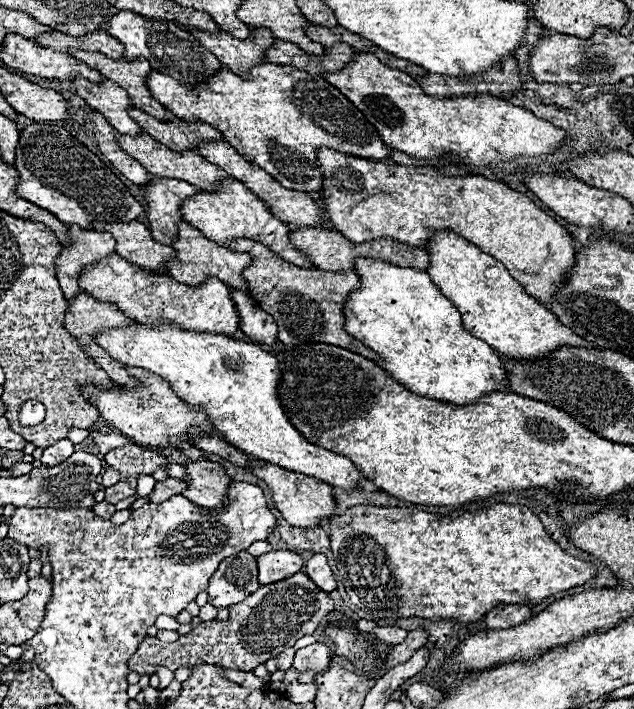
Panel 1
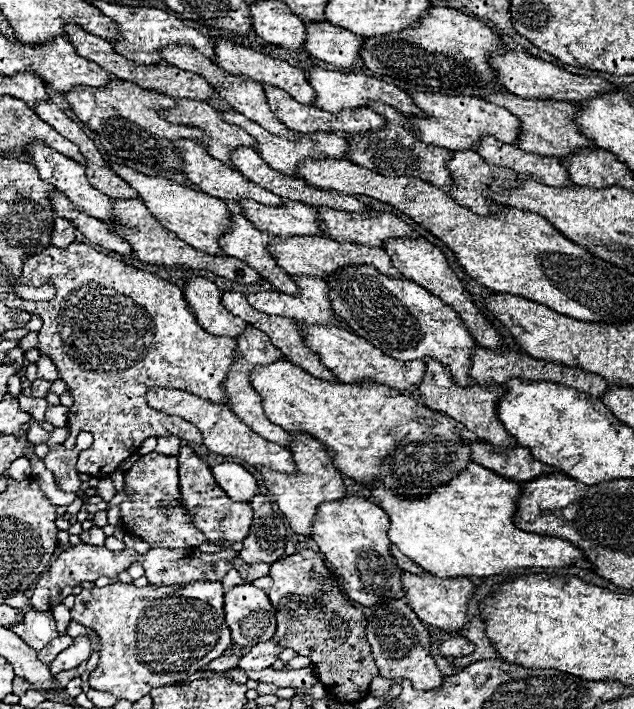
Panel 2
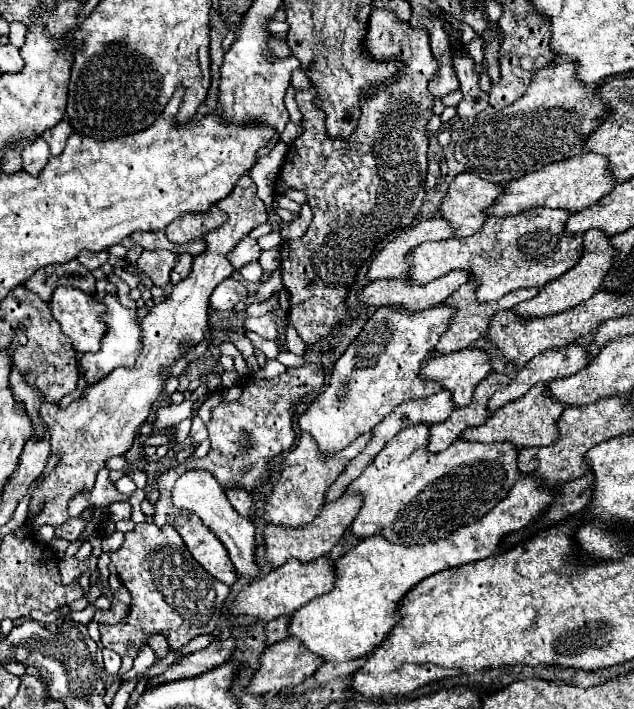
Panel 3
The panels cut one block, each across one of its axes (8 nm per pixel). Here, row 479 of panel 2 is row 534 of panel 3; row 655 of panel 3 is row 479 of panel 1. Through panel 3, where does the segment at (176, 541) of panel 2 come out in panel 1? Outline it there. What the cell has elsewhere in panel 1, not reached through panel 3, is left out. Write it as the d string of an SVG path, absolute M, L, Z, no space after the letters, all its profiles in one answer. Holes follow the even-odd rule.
M128 444L124 448L116 448L105 455L105 462L110 468L120 472L120 482L106 488L106 502L116 504L134 494L136 480L140 474L154 474L160 466L168 468L168 458L160 456L156 450L142 448L138 444Z

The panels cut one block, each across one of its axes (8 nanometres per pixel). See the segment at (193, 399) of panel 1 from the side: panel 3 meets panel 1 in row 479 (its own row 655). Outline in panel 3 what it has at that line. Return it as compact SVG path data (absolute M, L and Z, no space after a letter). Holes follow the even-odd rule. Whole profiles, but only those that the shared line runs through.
M520 476L512 492L508 492L508 496L496 508L492 508L492 512L488 512L482 520L460 528L452 534L452 538L412 548L392 544L382 536L360 540L358 546L334 560L336 580L332 592L310 600L306 606L294 612L288 626L290 636L296 636L324 662L348 662L366 656L388 636L396 624L398 602L412 586L434 572L492 556L506 534L530 526L532 520L542 514L542 510L550 504L552 494L554 490L540 488L536 478Z

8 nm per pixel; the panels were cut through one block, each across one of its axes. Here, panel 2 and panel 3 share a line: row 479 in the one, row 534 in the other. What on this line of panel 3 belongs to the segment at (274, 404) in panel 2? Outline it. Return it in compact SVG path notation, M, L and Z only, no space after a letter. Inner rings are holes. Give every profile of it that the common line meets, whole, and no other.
M424 424L404 428L384 446L384 450L374 458L374 462L368 468L364 468L364 472L346 488L362 496L362 508L352 522L352 534L356 538L380 534L388 542L396 542L402 546L422 546L426 542L446 540L462 526L468 526L486 516L500 500L504 500L504 496L508 496L510 488L520 478L516 466L518 450L514 444L480 444L456 440L448 450L430 454L426 452L426 438L428 426Z

